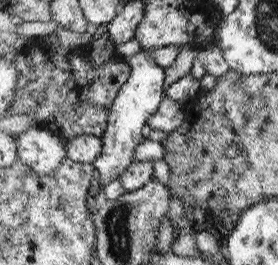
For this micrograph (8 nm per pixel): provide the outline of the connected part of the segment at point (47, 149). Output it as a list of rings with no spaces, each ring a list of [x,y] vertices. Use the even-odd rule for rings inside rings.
[[[44,126],[30,127],[18,138],[20,158],[25,166],[42,173],[52,175],[69,160],[69,148],[66,142]]]

